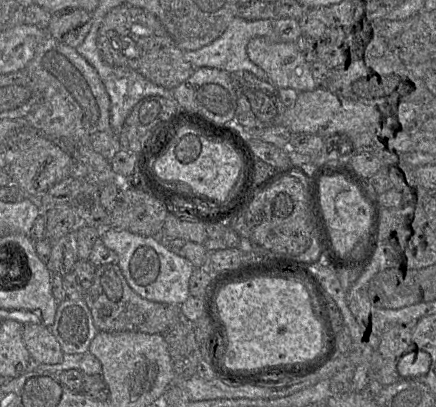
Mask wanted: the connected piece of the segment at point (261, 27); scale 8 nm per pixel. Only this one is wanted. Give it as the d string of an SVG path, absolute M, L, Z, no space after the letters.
M235 16L225 31L216 40L198 50L184 51L183 59L194 69L210 68L225 71L227 73L246 71L261 81L268 81L266 73L252 63L246 53L248 42L255 37L264 37L271 42L280 41L274 32L273 20L247 21Z

